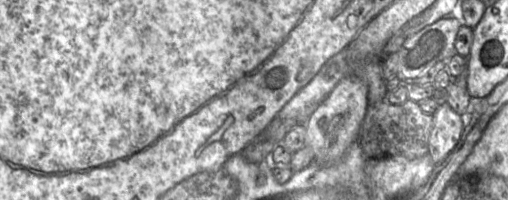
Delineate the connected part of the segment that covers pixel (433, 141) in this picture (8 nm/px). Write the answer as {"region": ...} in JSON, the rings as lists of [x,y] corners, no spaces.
{"region":[[[445,103],[431,118],[428,154],[434,163],[442,162],[458,143],[463,132],[462,116]]]}

